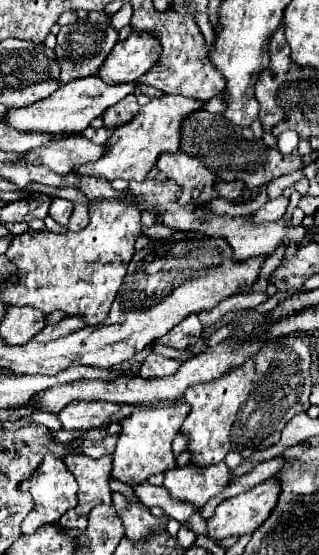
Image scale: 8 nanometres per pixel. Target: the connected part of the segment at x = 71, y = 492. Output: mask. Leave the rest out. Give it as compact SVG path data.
M46 455L46 459L40 463L40 467L26 481L22 481L20 487L22 487L22 491L30 493L34 499L34 509L22 521L22 533L34 533L38 527L42 527L46 523L58 523L58 519L68 509L74 509L78 503L76 501L78 483L76 483L74 475L66 469L64 461L54 455Z

